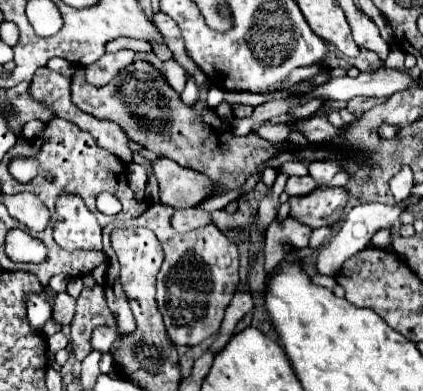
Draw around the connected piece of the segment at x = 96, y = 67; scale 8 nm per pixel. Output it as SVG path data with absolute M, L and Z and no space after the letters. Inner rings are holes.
M129 49L111 53L111 57L101 57L99 61L85 67L85 77L91 85L103 87L111 79L115 79L123 69L127 69L135 61L135 53Z

